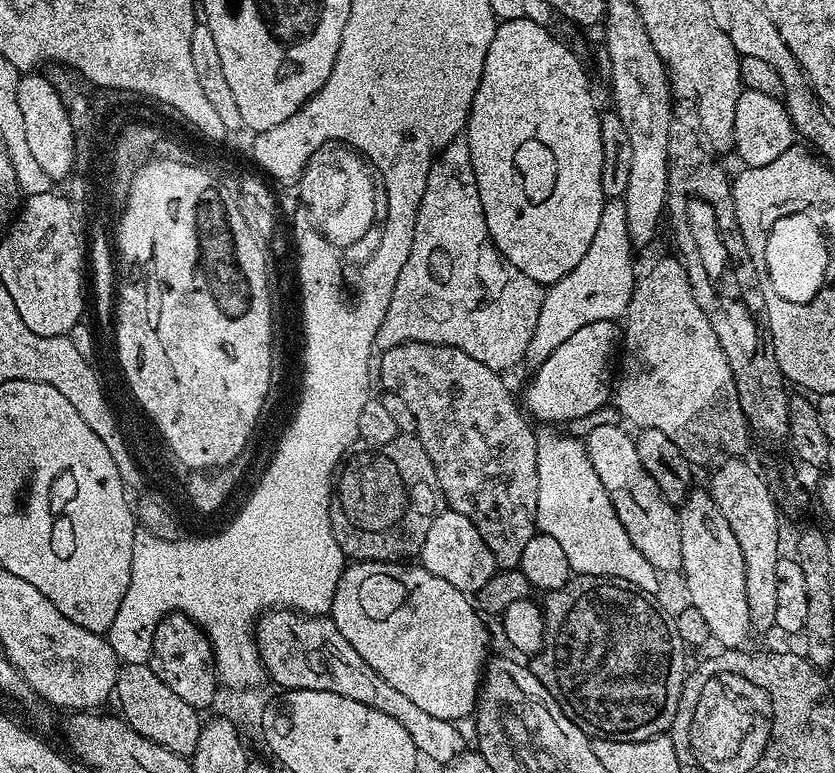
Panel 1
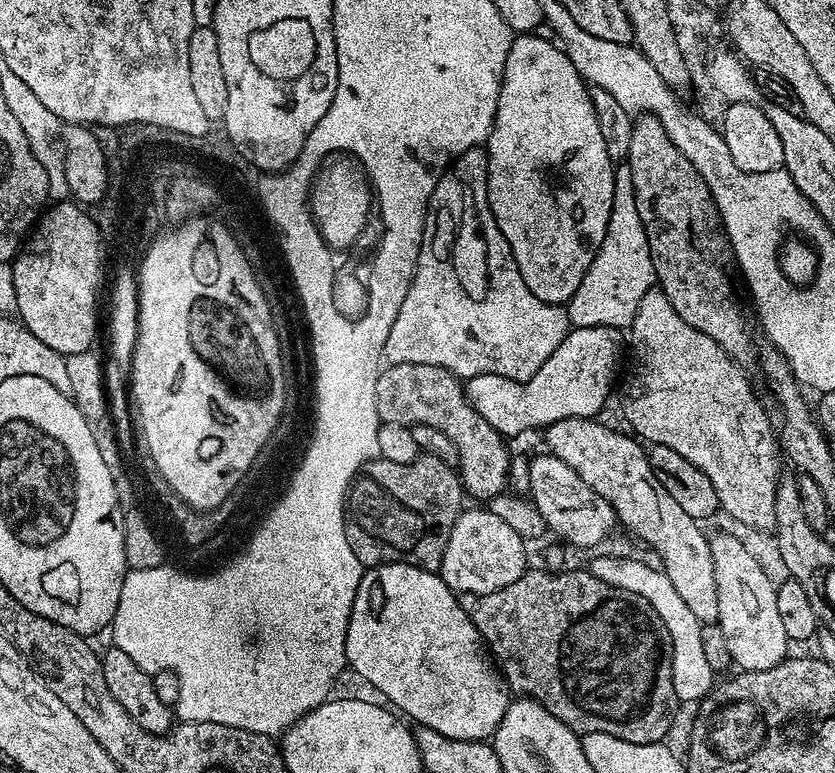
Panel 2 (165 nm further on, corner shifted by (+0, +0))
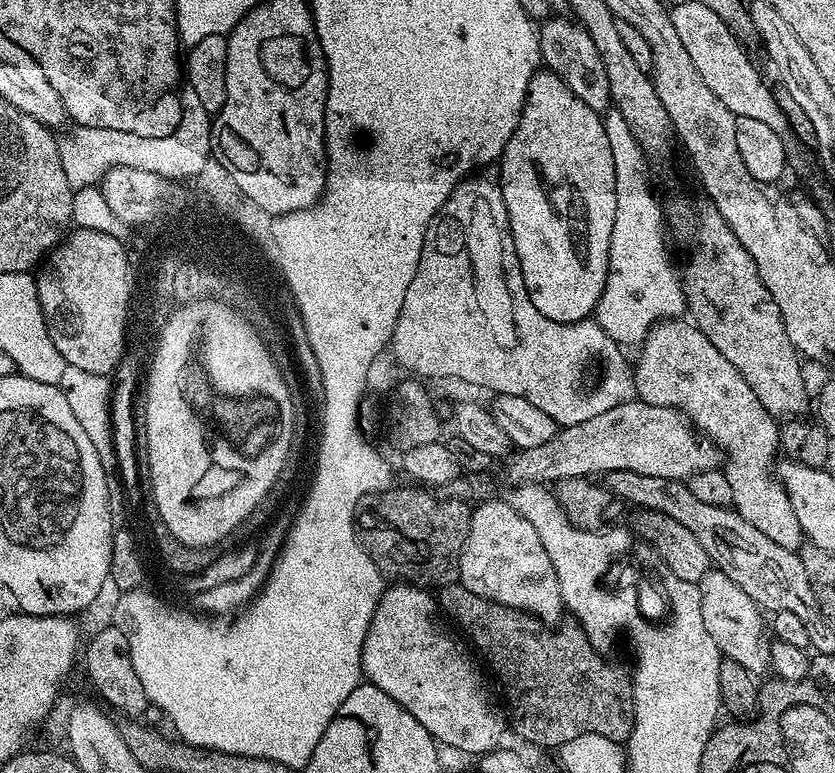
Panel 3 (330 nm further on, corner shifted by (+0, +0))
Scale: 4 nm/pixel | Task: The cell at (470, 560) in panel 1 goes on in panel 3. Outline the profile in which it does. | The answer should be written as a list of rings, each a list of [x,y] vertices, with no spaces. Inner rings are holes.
[[[507,499],[479,504],[472,508],[470,534],[460,555],[459,583],[482,598],[502,606],[521,608],[538,620],[559,621],[566,609],[559,592],[558,575],[554,574],[554,565],[542,547],[537,531],[511,507]]]

